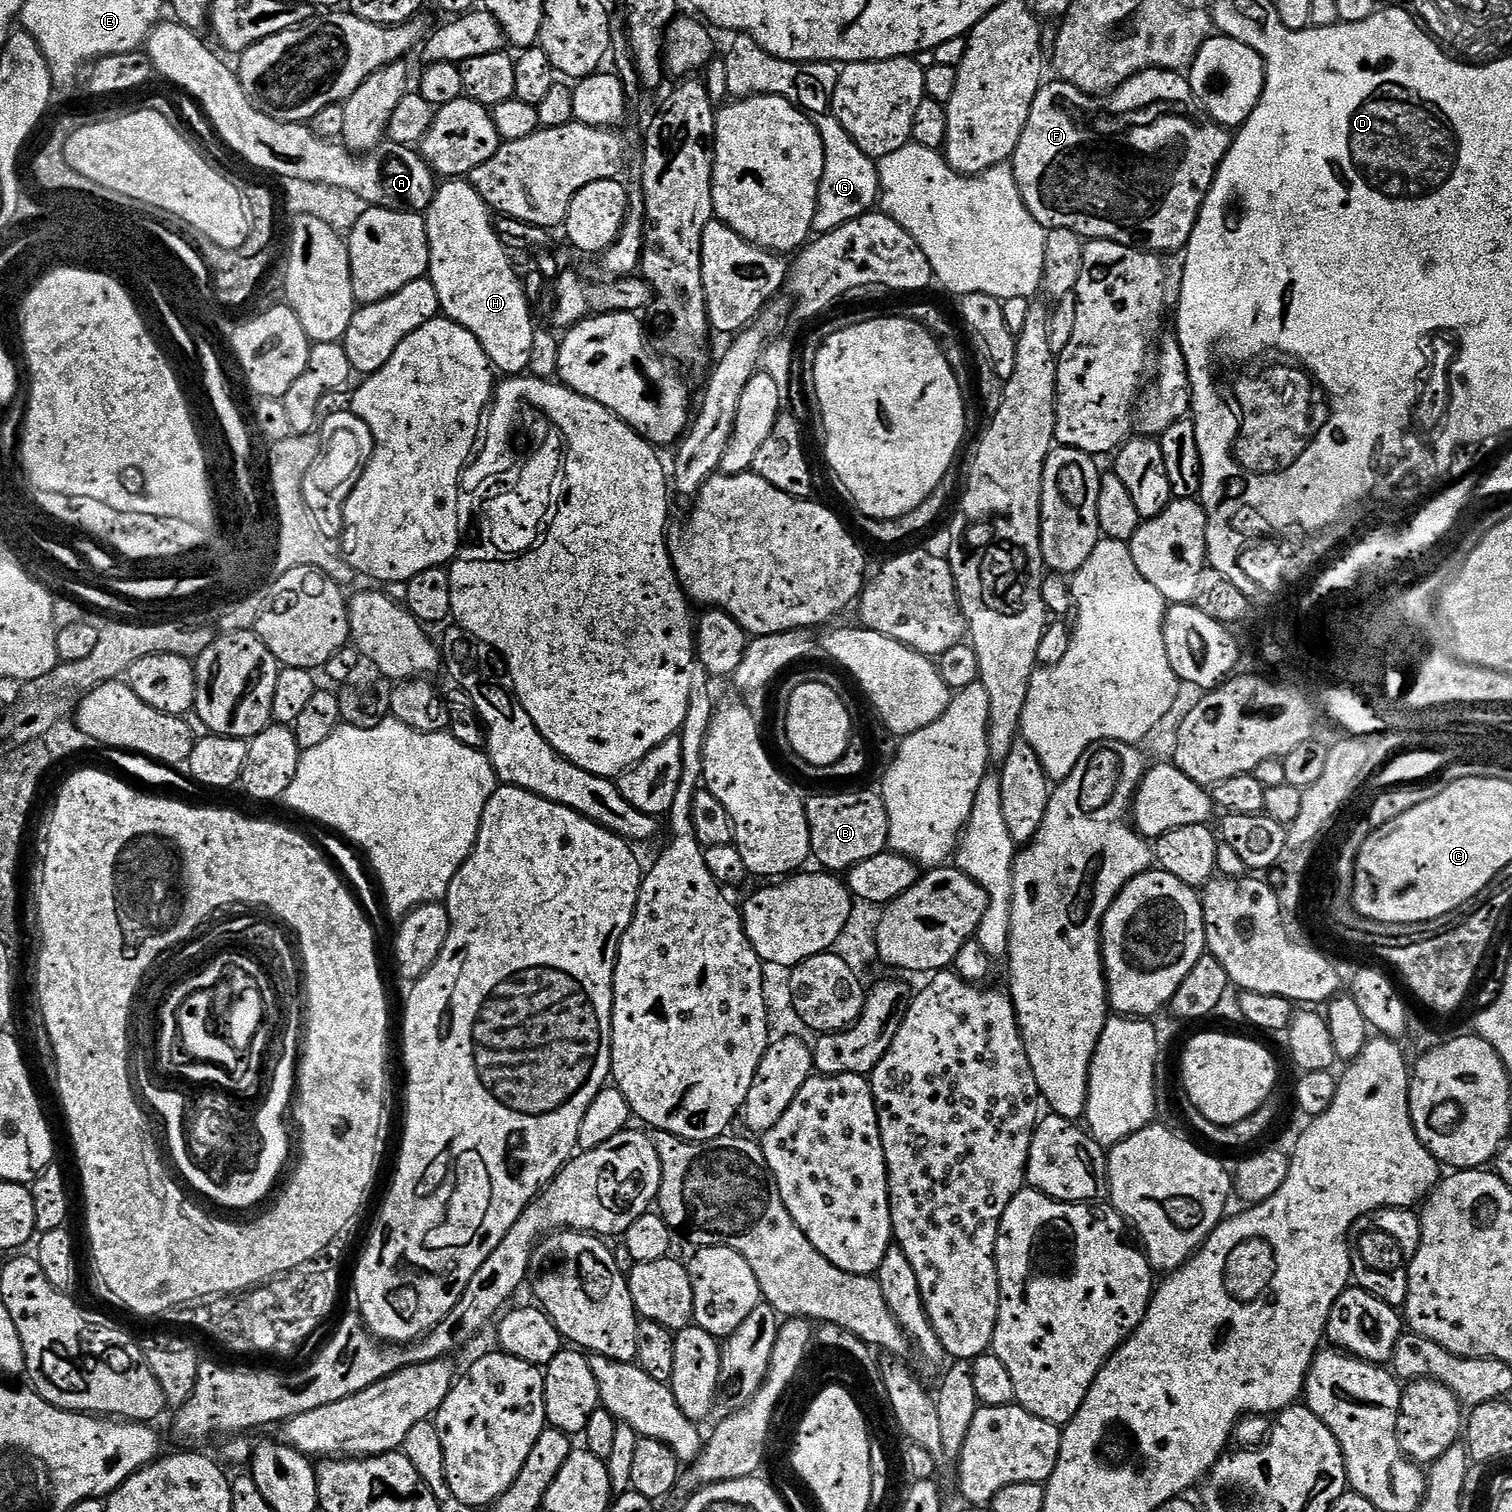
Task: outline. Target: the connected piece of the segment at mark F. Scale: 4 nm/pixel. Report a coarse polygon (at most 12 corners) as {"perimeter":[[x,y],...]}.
{"perimeter":[[1187,75],[1041,83],[1010,161],[1030,214],[1187,248],[1234,136]]}

